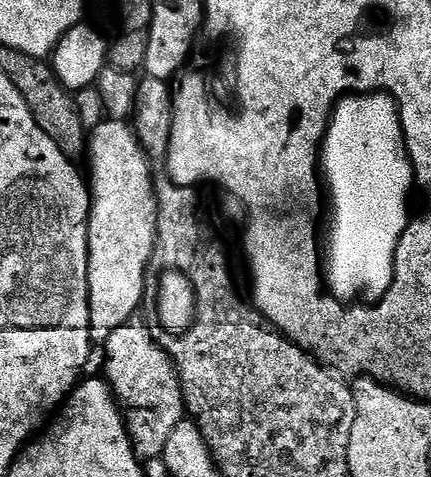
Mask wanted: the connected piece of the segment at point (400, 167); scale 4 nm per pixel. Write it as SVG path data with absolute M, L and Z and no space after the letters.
M369 92L348 94L336 103L327 136L323 140L321 172L329 189L330 207L331 204L335 207L331 249L325 252L326 287L331 295L344 302L377 301L387 293L395 277L395 251L409 223L407 199L415 184L415 170L407 156L407 143L399 121L399 106L394 98L382 92Z

